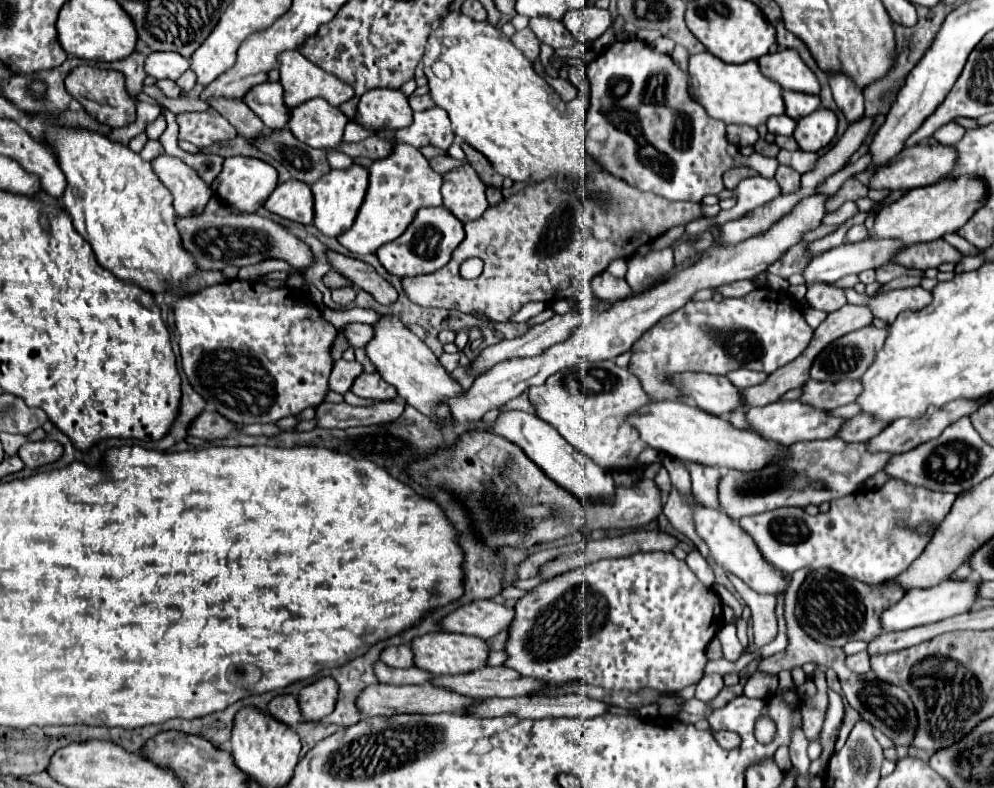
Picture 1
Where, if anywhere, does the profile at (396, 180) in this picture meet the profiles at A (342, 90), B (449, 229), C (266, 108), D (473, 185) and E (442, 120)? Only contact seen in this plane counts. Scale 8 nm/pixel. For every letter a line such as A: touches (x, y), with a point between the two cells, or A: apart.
A: apart
B: touches (408, 225)
C: apart
D: touches (440, 191)
E: touches (407, 144)

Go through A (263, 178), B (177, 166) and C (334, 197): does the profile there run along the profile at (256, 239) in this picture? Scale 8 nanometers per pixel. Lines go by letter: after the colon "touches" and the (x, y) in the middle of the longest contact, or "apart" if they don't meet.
A: touches (231, 206)
B: touches (199, 214)
C: apart

